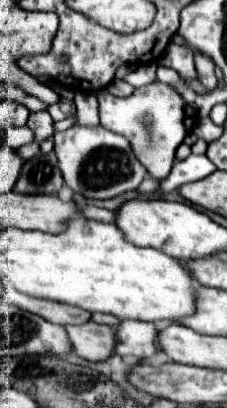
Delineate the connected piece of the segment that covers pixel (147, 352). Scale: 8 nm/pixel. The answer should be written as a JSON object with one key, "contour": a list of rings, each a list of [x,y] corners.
{"contour":[[[123,321],[117,327],[117,355],[133,355],[137,359],[147,359],[159,353],[157,345],[159,327],[155,323],[143,321]]]}

